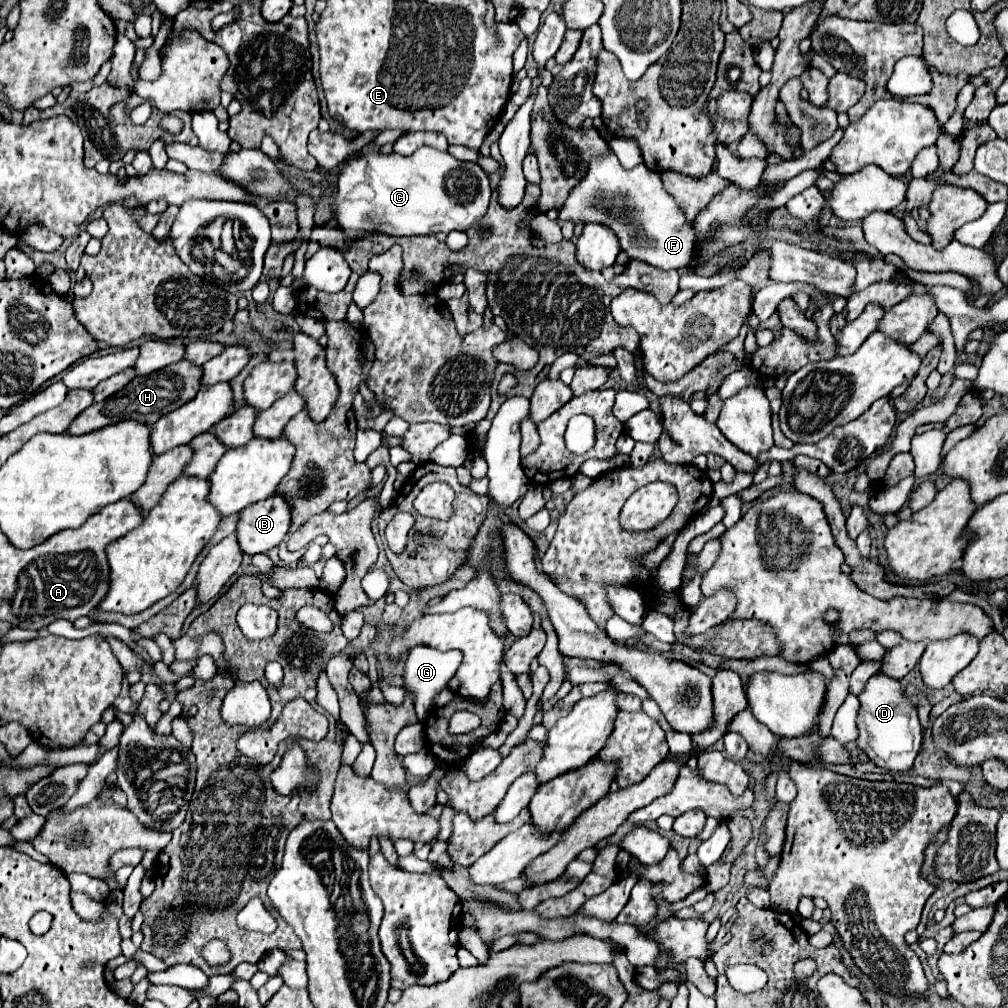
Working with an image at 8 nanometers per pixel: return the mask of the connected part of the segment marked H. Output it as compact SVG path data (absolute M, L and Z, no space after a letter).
M188 360L174 362L160 372L148 374L148 376L136 376L130 384L126 384L122 390L112 394L110 398L88 406L74 422L72 428L68 428L68 434L88 434L124 420L134 420L146 426L152 426L158 418L164 414L180 408L182 404L190 402L198 390L200 390L200 372L202 368L194 368L194 364L188 364Z

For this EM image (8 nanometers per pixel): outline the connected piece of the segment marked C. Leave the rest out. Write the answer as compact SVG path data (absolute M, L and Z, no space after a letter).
M430 146L418 148L412 156L366 150L350 158L340 170L334 216L348 242L372 234L428 236L468 230L486 214L488 202L488 176L476 162L456 160Z

